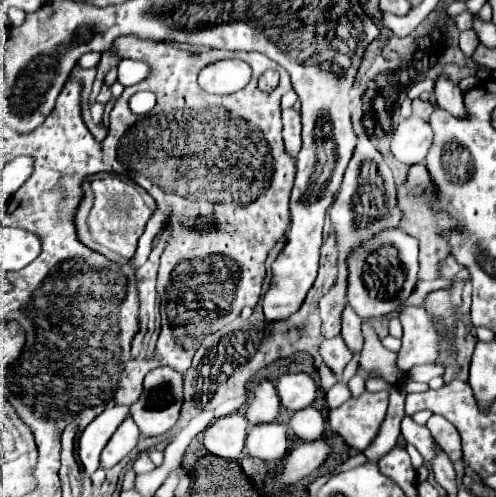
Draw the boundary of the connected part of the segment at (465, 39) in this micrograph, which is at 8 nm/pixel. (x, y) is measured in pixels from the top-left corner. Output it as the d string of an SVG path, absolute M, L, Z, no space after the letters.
M473 30L463 32L461 42L459 42L459 48L463 50L463 54L465 54L465 56L469 56L469 52L473 52L473 50L477 48L477 44L479 44L479 40L477 40L477 34L475 34Z

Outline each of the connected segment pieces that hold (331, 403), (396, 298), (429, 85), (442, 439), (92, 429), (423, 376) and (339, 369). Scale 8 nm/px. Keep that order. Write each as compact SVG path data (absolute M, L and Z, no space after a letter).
M337 382L337 384L327 392L327 396L325 396L327 408L329 408L329 410L335 410L335 408L339 408L339 406L341 406L345 400L349 400L349 398L351 398L349 388L347 388L345 384Z
M387 230L375 236L371 244L365 244L351 256L349 260L349 288L347 298L351 308L363 318L379 318L387 316L393 310L397 310L413 292L417 284L417 272L419 272L419 242L401 232L401 230Z
M423 79L417 82L415 86L411 86L411 92L409 92L409 98L415 100L417 96L421 95L421 92L433 93L434 90L434 81L430 79Z
M433 414L426 423L429 432L435 432L437 444L447 452L447 456L455 462L461 460L461 440L457 428L453 428L443 416Z
M115 406L107 412L101 412L79 436L79 460L83 464L85 474L93 474L99 468L99 454L113 436L119 422L129 416L127 406Z
M421 364L421 366L413 366L407 372L407 378L415 380L415 382L429 382L431 378L441 376L441 374L443 374L443 366L437 366L437 364Z
M335 336L335 338L325 338L321 348L319 348L321 356L323 356L323 362L331 368L331 372L335 376L341 376L347 362L351 360L351 352L349 348L343 344L343 338L341 336Z

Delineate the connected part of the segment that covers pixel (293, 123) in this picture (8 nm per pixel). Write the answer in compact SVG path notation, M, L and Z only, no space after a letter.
M295 108L283 110L283 140L287 152L297 156L301 148L301 114Z

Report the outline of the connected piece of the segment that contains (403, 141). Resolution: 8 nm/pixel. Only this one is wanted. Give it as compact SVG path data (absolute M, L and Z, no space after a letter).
M411 116L397 126L391 140L391 152L399 162L413 166L423 162L431 144L433 144L431 126L425 120Z

